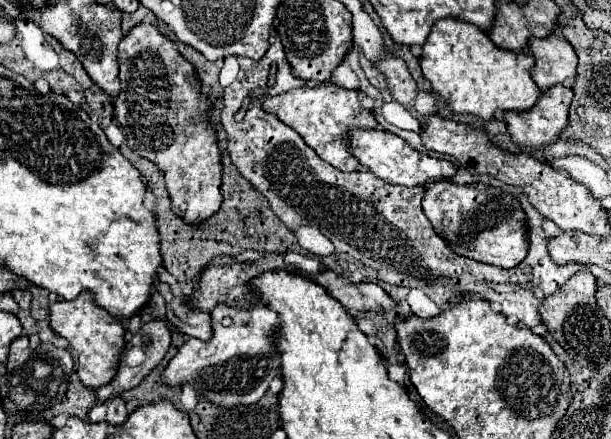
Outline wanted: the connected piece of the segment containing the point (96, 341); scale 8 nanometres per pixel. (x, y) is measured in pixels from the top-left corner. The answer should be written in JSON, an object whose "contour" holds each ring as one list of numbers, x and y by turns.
{"contour":[[82,292,76,300,54,302,50,306,50,328,62,338,66,338,70,348,78,356,78,376,84,386,100,388,112,382,126,344,126,330,116,316,106,312,104,308,98,308,92,296,88,292]]}

